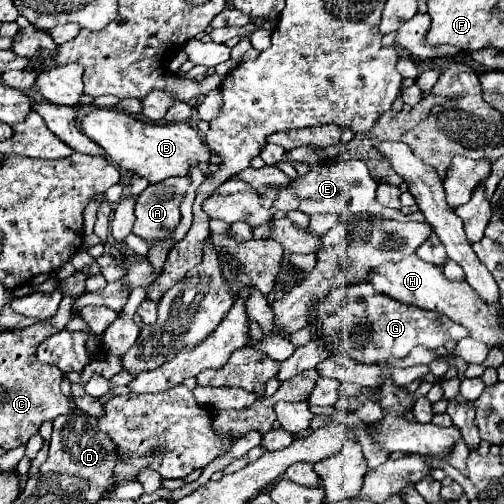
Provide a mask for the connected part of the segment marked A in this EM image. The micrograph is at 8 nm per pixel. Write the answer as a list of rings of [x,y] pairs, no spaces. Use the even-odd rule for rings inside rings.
[[[174,176],[158,184],[150,184],[136,200],[136,222],[134,222],[132,232],[144,238],[146,242],[168,238],[180,224],[180,204],[188,188],[190,188],[190,176]]]

